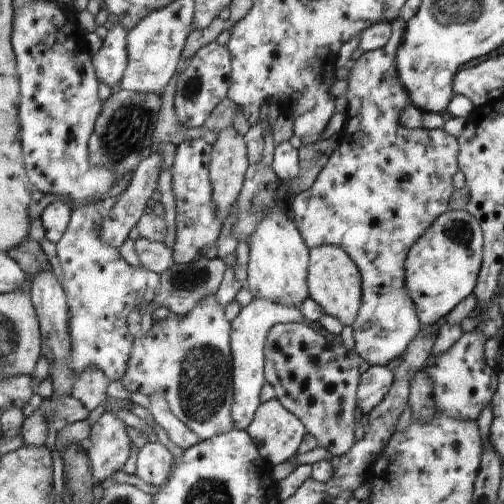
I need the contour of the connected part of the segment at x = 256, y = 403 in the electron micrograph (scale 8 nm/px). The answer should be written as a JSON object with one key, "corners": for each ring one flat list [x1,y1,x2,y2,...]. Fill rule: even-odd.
{"corners":[[254,297,248,306,242,307,238,317,231,323,231,326,236,326,236,338,231,338,231,350,236,350,236,406,232,406,232,414,236,414,237,430,248,430,256,412,262,406,261,394,267,384,265,376,267,336,276,325,283,322,308,324,299,308]]}

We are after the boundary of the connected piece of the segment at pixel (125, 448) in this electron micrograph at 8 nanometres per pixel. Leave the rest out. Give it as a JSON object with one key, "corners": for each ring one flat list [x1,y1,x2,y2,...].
{"corners":[[111,411,104,412,100,420,91,427,88,444,92,448,86,454,91,464,94,486,104,484,129,459,131,440,125,427]]}

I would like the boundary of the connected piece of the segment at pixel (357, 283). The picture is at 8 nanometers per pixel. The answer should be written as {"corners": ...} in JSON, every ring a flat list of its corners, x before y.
{"corners":[[321,245,311,250,308,283,311,288,310,300,320,304,326,315,336,317,344,327,353,325,362,305,362,272,342,247]]}

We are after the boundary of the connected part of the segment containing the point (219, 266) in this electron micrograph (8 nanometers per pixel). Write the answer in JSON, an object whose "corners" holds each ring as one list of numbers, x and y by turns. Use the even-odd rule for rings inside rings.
{"corners":[[205,257,196,258,195,262,175,263,164,275,161,275,160,288,155,291,155,298,152,305,155,308,162,305,168,306,174,316,185,316,192,311,200,302,204,301,209,295,216,296,224,277,225,262,216,257,211,260]]}

